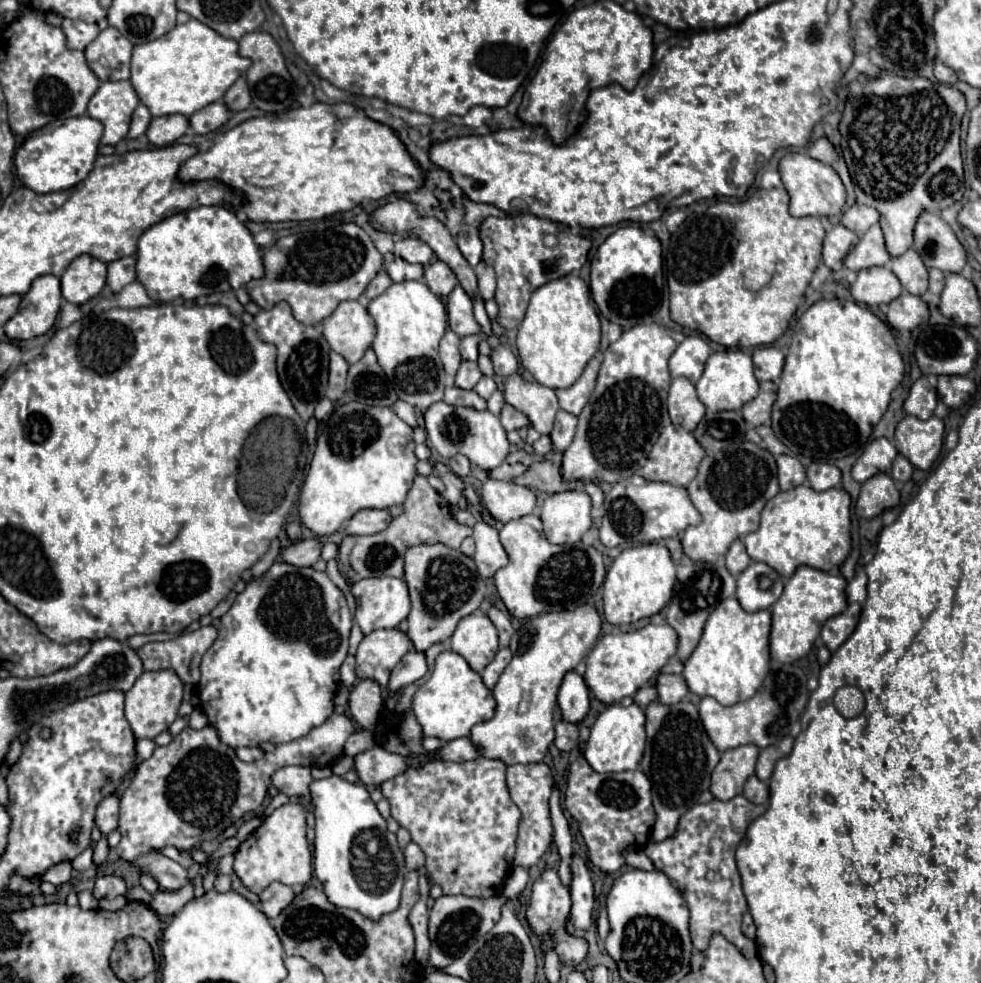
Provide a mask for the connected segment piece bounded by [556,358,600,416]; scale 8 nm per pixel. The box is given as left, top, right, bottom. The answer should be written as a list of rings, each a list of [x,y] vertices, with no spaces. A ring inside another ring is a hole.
[[[592,358],[588,362],[588,366],[584,368],[582,376],[570,388],[556,388],[558,404],[564,412],[570,412],[574,416],[580,414],[580,410],[586,406],[586,402],[588,402],[588,398],[596,386],[598,370],[600,370],[600,362],[596,358]]]

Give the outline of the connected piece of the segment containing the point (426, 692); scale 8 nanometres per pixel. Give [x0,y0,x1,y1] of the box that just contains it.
[412,650,494,742]

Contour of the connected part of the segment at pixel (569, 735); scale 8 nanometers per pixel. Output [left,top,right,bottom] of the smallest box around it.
[554,716,578,752]

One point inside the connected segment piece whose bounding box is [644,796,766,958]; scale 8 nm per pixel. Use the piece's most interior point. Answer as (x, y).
(704, 868)

